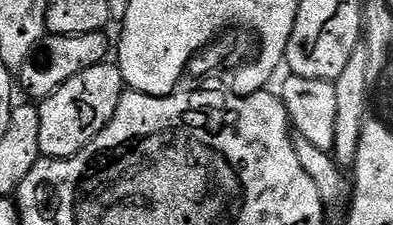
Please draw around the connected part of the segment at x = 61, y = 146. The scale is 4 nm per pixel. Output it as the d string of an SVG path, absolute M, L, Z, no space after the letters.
M103 63L72 75L52 95L41 98L40 151L42 157L71 157L82 150L112 119L124 92L122 72L117 64Z

